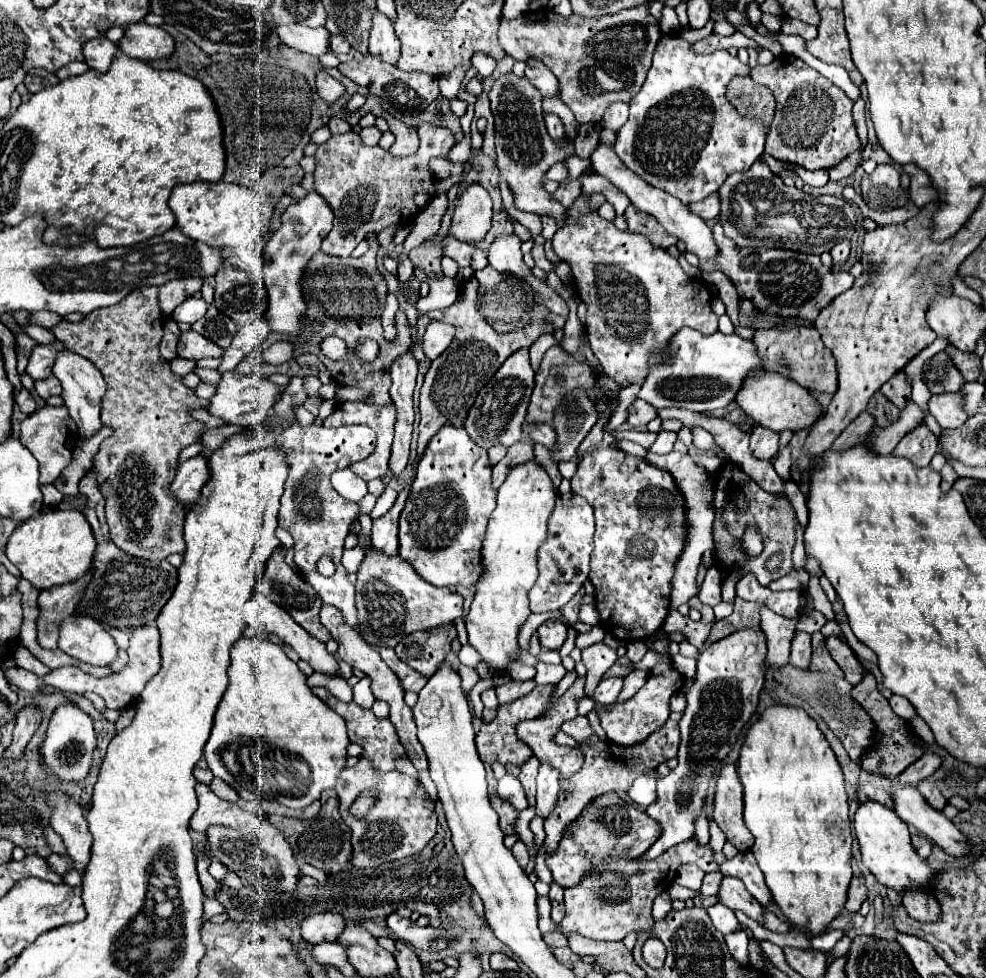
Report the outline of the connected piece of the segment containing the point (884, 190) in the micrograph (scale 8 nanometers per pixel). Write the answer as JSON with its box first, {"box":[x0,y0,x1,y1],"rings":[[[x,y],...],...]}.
{"box":[862,165,910,211],"rings":[[[878,165],[872,175],[864,175],[862,197],[872,211],[890,211],[910,201],[910,193],[900,185],[900,173],[892,165]]]}

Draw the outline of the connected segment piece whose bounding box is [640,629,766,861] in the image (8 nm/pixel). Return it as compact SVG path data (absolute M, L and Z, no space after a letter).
M740 629L722 641L708 645L700 653L694 685L686 693L688 707L680 719L680 763L666 777L658 779L658 799L646 807L646 815L660 825L662 833L658 841L640 857L642 861L654 861L668 847L694 837L692 823L704 807L704 797L708 791L708 769L730 753L742 727L756 711L758 695L766 677L766 669L762 665L764 657L766 639L760 629Z

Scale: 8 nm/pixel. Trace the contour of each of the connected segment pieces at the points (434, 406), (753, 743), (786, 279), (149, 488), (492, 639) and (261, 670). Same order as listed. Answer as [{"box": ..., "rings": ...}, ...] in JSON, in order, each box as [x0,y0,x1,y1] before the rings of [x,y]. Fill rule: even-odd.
[{"box":[414,277,556,469],"rings":[[[470,277],[462,287],[462,301],[456,301],[448,309],[442,311],[432,311],[428,313],[432,319],[446,321],[456,327],[454,343],[436,359],[432,361],[424,385],[420,389],[420,435],[418,435],[418,457],[414,461],[414,469],[418,459],[422,459],[428,443],[432,437],[444,427],[444,425],[454,425],[462,427],[464,419],[478,395],[478,391],[494,377],[494,373],[500,369],[500,365],[510,357],[518,347],[530,347],[542,333],[554,333],[556,327],[546,321],[546,315],[550,311],[542,305],[532,305],[532,319],[526,327],[514,329],[508,333],[498,333],[480,313],[478,309],[478,281],[476,277]],[[544,309],[544,311],[538,311]]]},{"box":[736,705,852,935],"rings":[[[770,705],[762,711],[762,715],[748,727],[746,731],[746,739],[740,747],[740,757],[736,761],[736,773],[738,779],[744,787],[744,823],[750,829],[750,833],[754,835],[756,843],[752,847],[752,853],[758,861],[758,867],[762,869],[764,877],[766,877],[766,885],[774,897],[774,903],[782,909],[782,913],[794,923],[804,927],[806,931],[810,931],[812,935],[818,935],[826,929],[826,925],[844,909],[844,901],[846,901],[846,891],[848,891],[848,883],[852,879],[852,867],[850,867],[850,859],[852,859],[852,831],[850,831],[850,821],[848,821],[848,803],[846,803],[846,789],[844,789],[844,775],[840,769],[840,763],[836,761],[836,755],[830,747],[830,743],[826,741],[826,737],[822,735],[822,731],[818,729],[816,721],[800,707],[792,707],[792,705]]]},{"box":[712,221,854,321],"rings":[[[716,221],[712,227],[714,241],[718,243],[718,267],[722,273],[730,277],[738,295],[746,295],[754,299],[762,311],[804,317],[814,321],[818,313],[832,303],[834,297],[848,291],[854,283],[854,277],[846,271],[830,271],[826,269],[818,255],[806,255],[788,249],[766,249],[766,247],[738,247],[724,233],[722,225]]]},{"box":[52,287,208,559],"rings":[[[158,287],[134,289],[120,303],[112,307],[102,307],[88,313],[80,323],[60,321],[52,327],[52,333],[70,351],[90,359],[108,383],[108,391],[102,399],[102,423],[116,429],[114,437],[100,445],[94,459],[100,489],[106,497],[106,519],[110,525],[112,541],[126,553],[134,557],[166,559],[170,553],[184,553],[184,515],[186,511],[172,499],[168,487],[176,475],[178,455],[184,447],[196,443],[204,425],[190,417],[190,409],[206,407],[208,401],[194,397],[194,391],[184,387],[182,377],[170,371],[170,363],[158,353],[158,343],[162,339],[162,313],[158,307]]]},{"box":[466,461,556,671],"rings":[[[526,461],[510,469],[506,481],[498,489],[498,505],[490,517],[488,533],[482,545],[482,559],[488,573],[476,583],[476,595],[466,617],[468,643],[496,671],[506,671],[512,661],[536,665],[538,659],[520,649],[518,633],[530,617],[528,591],[538,577],[536,551],[546,539],[546,525],[554,511],[556,487],[546,469],[538,461]]]},{"box":[204,637,348,809],"rings":[[[240,637],[236,641],[236,645],[232,647],[232,665],[230,665],[230,685],[216,709],[216,717],[214,717],[214,725],[212,725],[212,733],[210,733],[210,739],[204,747],[204,759],[208,763],[208,769],[214,773],[214,777],[226,781],[242,799],[268,799],[268,801],[276,801],[276,803],[282,803],[290,809],[304,809],[308,805],[312,805],[316,799],[320,799],[320,793],[324,789],[330,789],[334,787],[336,783],[336,775],[338,771],[344,767],[346,763],[346,747],[348,747],[348,733],[346,733],[346,723],[344,719],[330,711],[312,691],[310,687],[306,685],[306,675],[300,671],[300,667],[288,659],[288,655],[284,653],[284,647],[278,645],[278,643],[272,643],[270,639],[264,639],[264,637]]]}]

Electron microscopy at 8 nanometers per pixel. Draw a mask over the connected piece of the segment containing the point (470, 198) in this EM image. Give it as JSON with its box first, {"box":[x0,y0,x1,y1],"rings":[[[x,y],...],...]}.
{"box":[446,185,492,243],"rings":[[[468,185],[460,195],[452,223],[446,235],[462,241],[462,243],[480,243],[490,231],[492,221],[492,201],[488,191],[482,185]]]}

